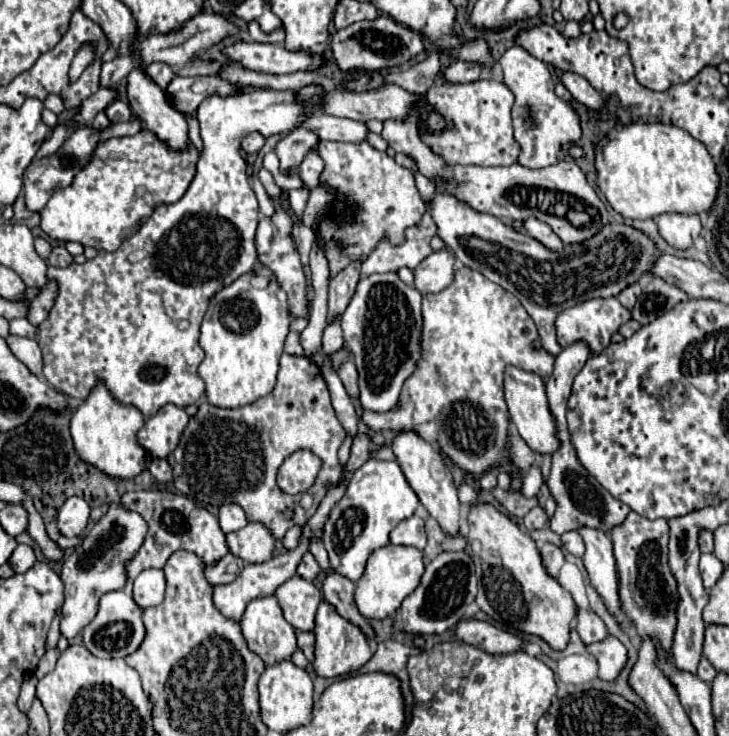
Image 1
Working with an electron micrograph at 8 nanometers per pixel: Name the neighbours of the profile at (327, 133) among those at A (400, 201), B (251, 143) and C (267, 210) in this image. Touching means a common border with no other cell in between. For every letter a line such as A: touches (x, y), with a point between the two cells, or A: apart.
A: touches (342, 141)
B: apart
C: apart

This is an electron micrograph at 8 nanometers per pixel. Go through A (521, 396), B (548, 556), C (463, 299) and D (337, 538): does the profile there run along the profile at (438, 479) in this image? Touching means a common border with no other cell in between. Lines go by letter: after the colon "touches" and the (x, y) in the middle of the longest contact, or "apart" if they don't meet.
A: apart
B: apart
C: touches (417, 433)
D: touches (407, 481)

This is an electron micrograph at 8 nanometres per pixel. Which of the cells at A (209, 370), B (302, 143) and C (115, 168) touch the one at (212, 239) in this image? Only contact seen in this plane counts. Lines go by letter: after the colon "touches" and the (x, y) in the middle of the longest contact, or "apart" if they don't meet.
A: touches (200, 327)
B: touches (293, 129)
C: touches (153, 210)

